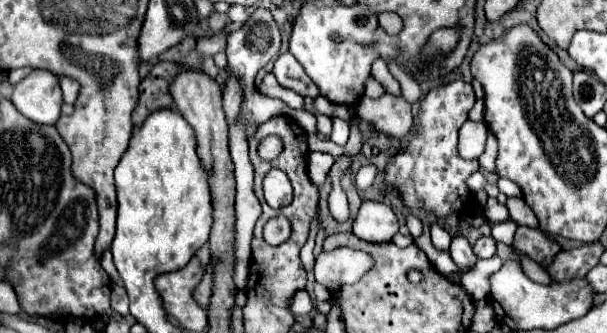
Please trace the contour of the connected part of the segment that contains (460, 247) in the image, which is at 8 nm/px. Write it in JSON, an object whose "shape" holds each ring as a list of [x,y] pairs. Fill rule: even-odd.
{"shape":[[[456,233],[452,237],[452,245],[450,245],[450,255],[454,259],[456,265],[460,267],[472,267],[476,263],[476,255],[468,243],[468,239],[462,233]]]}

